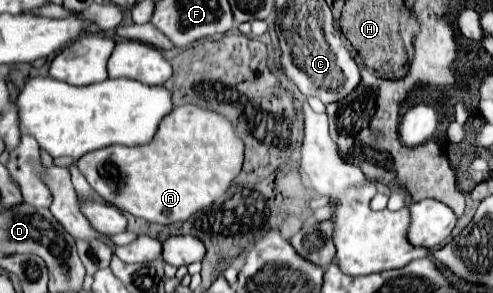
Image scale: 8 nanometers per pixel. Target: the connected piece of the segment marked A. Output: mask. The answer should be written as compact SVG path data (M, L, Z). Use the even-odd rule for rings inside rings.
M185 104L177 106L163 118L153 142L143 146L107 146L89 152L77 160L77 168L87 178L91 188L115 208L153 224L175 224L191 218L195 212L199 212L199 208L207 208L207 204L213 204L219 200L219 196L227 194L227 188L231 188L231 182L243 170L243 160L245 144L231 120L213 110Z

